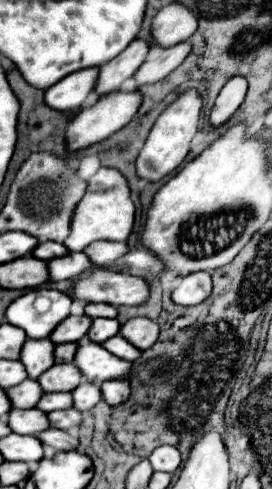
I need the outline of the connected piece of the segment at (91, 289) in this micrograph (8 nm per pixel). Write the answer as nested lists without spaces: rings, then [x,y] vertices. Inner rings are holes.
[[[94,266],[92,272],[84,272],[84,276],[78,276],[78,280],[74,284],[74,294],[76,294],[76,298],[86,300],[86,302],[106,302],[112,306],[140,306],[150,298],[150,286],[140,276],[110,272],[106,268]]]

